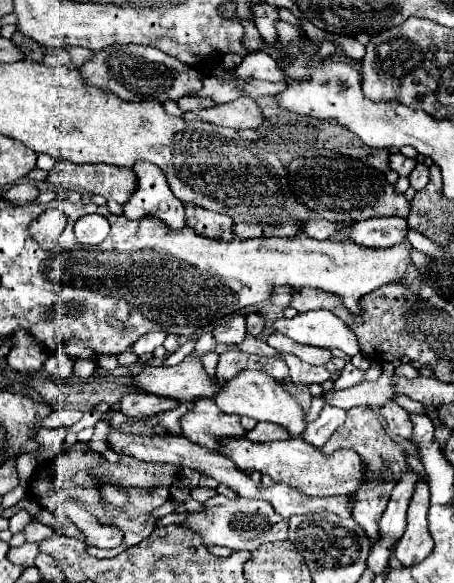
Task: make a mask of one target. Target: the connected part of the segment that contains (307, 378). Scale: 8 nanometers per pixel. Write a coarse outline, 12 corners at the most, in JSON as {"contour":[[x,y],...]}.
{"contour":[[284,353],[292,383],[308,387],[320,383],[324,367],[308,365]]}

